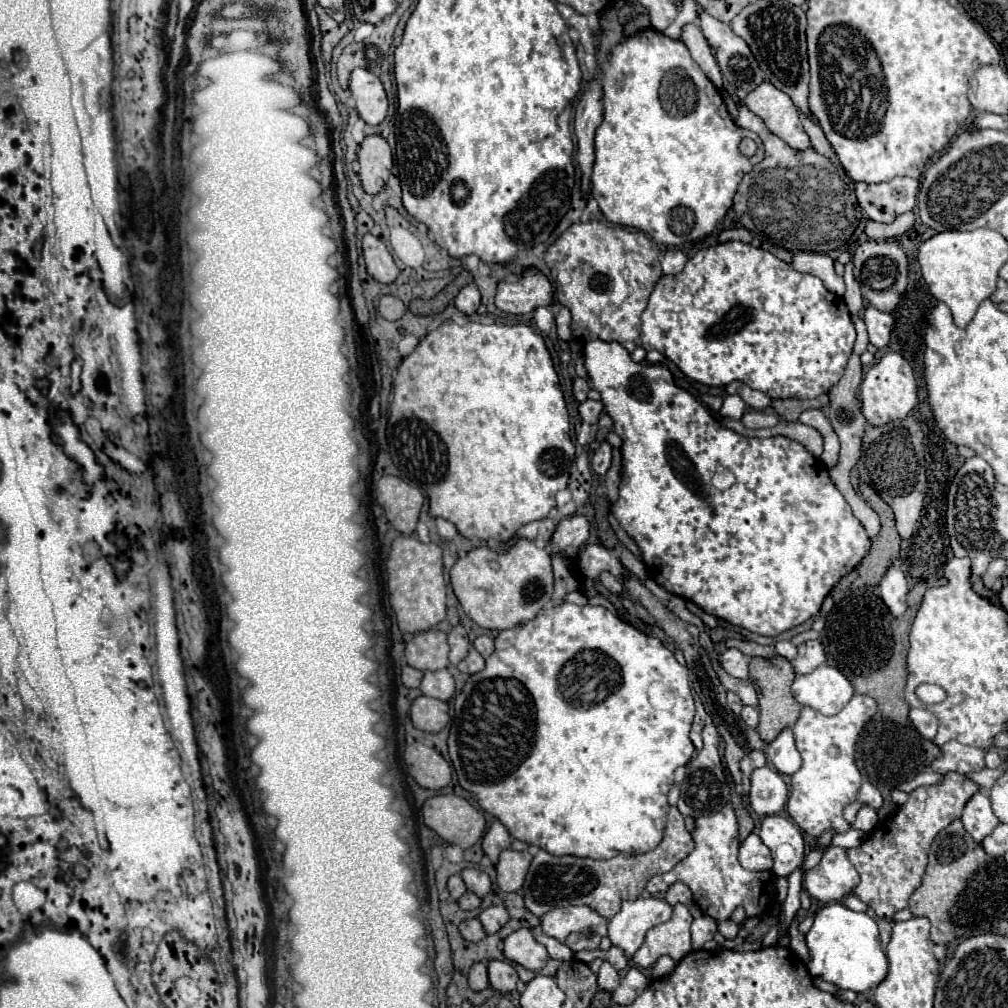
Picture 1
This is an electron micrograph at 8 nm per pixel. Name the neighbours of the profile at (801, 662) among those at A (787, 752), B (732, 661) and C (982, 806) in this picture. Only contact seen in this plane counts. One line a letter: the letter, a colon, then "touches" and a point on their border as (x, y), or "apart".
A: apart
B: apart
C: apart

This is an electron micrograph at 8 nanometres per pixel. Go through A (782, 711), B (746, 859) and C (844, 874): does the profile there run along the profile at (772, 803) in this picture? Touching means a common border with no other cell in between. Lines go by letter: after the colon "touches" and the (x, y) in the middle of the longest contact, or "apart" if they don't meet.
A: apart
B: apart
C: apart

